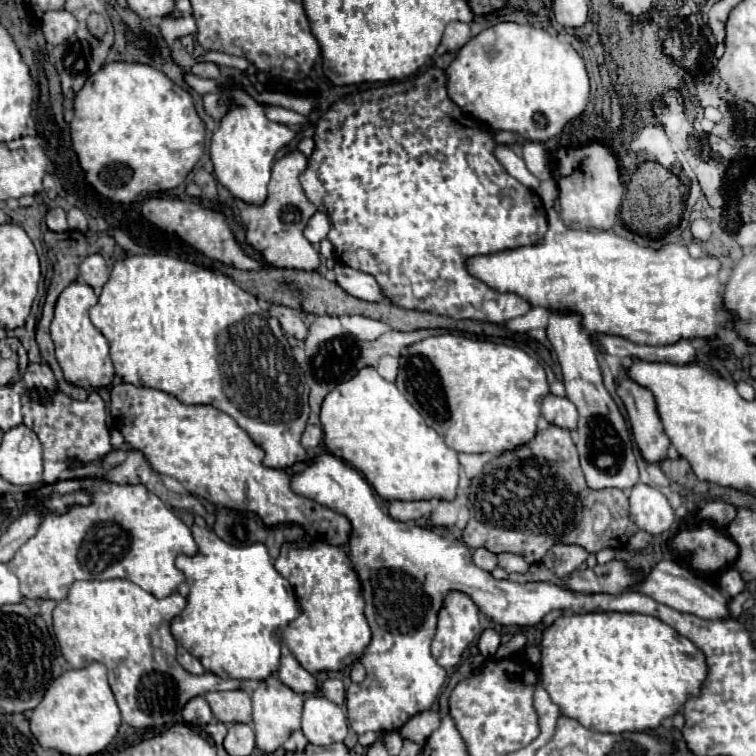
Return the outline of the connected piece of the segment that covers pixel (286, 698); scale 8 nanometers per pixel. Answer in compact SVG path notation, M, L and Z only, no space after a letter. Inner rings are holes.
M275 674L261 680L257 690L253 692L253 730L257 736L257 746L263 752L275 752L283 746L283 742L291 736L291 732L299 730L303 714L303 696L285 686Z

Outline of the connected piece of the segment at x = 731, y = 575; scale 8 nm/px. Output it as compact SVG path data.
M727 568L725 572L721 572L719 576L719 588L721 592L725 592L727 596L737 596L739 592L743 592L745 588L745 582L741 578L741 574L735 570L735 568Z

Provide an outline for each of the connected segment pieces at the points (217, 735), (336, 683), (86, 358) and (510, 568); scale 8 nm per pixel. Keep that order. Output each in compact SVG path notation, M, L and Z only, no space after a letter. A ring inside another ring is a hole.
M213 720L211 724L207 724L207 734L215 740L215 744L217 746L221 746L223 744L223 738L225 738L225 732L227 732L227 728L225 728L225 724L223 722L217 722L217 720Z
M329 678L323 682L321 686L321 692L325 698L329 698L331 702L337 702L337 704L343 704L345 702L345 686L341 680L337 678Z
M73 282L59 294L59 300L55 306L55 318L51 322L51 338L55 342L55 354L57 354L59 366L63 368L65 380L85 390L109 386L115 378L115 368L109 356L109 342L89 322L89 310L95 304L97 304L97 296L93 288L85 286L83 282Z
M505 552L505 554L499 554L497 558L499 558L499 566L505 568L507 572L521 572L521 574L525 574L525 572L529 570L529 564L527 564L527 562L517 560L517 558L521 558L521 556L507 554L507 552Z

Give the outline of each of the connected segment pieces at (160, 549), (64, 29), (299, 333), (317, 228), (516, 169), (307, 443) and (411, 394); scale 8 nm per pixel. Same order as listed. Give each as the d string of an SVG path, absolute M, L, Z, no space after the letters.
M101 482L99 486L89 486L93 494L93 504L89 506L73 506L65 514L51 514L43 516L43 522L33 538L29 538L7 564L13 574L17 574L21 582L21 594L25 598L51 598L51 600L65 600L67 592L73 582L77 580L109 580L109 578L123 578L131 580L141 586L145 592L153 594L155 598L165 598L177 590L177 586L185 580L183 572L177 570L175 558L177 554L195 554L197 546L193 542L191 530L183 524L179 516L175 516L165 502L161 502L153 492L145 486L121 486L113 482Z
M67 10L45 12L41 16L41 28L49 44L59 46L63 40L71 38L77 30L77 18Z
M271 306L269 312L281 322L281 328L285 330L287 336L295 336L301 342L307 340L309 328L305 326L305 322L301 320L301 316L295 310L291 310L287 306Z
M317 212L317 214L309 220L309 224L307 224L307 228L305 228L305 238L307 238L311 244L319 244L319 242L329 234L329 228L331 228L329 218L327 218L323 212Z
M499 144L499 146L495 148L495 156L497 156L497 160L503 164L503 168L507 168L507 172L509 172L513 178L517 178L521 184L525 184L525 186L529 186L529 188L533 188L533 190L539 188L539 180L527 170L523 158L515 156L509 146Z
M309 424L309 426L305 428L305 434L303 434L301 442L303 442L303 446L305 446L309 452L321 448L321 442L323 442L323 428Z
M439 334L409 346L399 362L401 368L397 376L397 388L409 400L409 404L423 416L427 426L431 426L445 440L445 444L457 452L489 452L493 456L501 456L503 452L511 452L519 446L525 446L529 440L535 438L541 414L547 416L547 422L559 428L577 430L579 414L573 402L549 394L549 382L543 366L519 346L507 346L455 334Z

